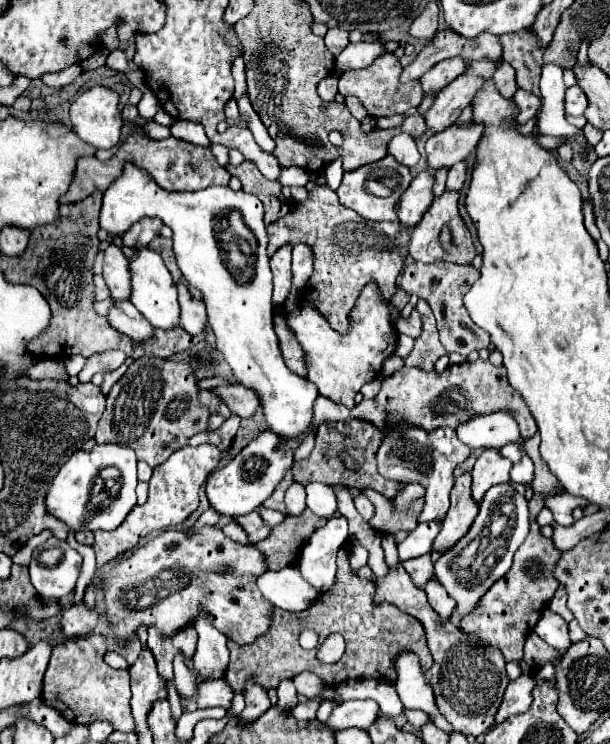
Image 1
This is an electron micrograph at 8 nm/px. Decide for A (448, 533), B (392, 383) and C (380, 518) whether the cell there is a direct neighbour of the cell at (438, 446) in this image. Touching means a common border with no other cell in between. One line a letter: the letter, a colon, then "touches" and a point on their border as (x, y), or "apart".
A: touches (449, 499)
B: touches (417, 425)
C: touches (422, 509)

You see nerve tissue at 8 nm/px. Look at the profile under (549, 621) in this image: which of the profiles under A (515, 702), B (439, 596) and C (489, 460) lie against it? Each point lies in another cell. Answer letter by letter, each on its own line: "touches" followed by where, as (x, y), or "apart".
A: apart
B: apart
C: apart

